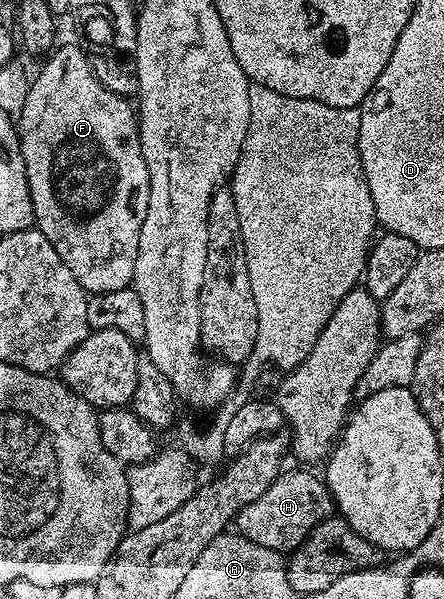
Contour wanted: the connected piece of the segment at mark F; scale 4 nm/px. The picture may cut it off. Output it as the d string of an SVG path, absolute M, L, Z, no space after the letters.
M59 44L41 63L42 70L38 78L31 80L30 90L27 93L27 102L24 103L23 113L20 118L20 140L22 154L24 155L24 167L28 179L28 191L34 208L34 225L52 243L56 255L60 255L62 262L76 275L80 287L87 294L107 293L108 291L120 291L131 288L136 271L136 255L140 247L140 227L144 227L144 215L148 211L148 167L144 163L144 155L140 147L140 135L138 134L138 119L136 109L127 98L108 91L96 79L96 75L90 66L89 56L84 52L83 46Z

